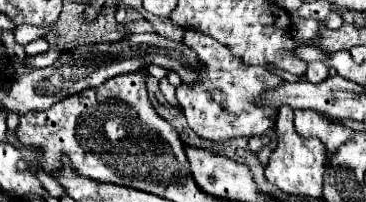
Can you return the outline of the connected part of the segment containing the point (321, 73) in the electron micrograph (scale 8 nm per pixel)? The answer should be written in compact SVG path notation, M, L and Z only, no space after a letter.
M309 62L305 78L309 82L323 82L329 76L329 68L323 62Z

